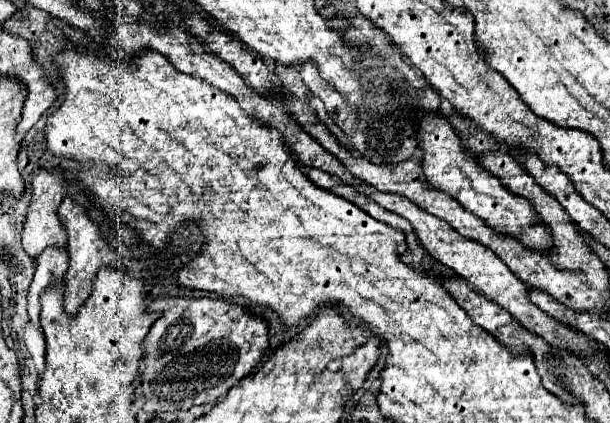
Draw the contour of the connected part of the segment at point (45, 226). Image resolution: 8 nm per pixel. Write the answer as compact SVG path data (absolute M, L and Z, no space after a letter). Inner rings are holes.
M35 169L35 173L31 175L31 183L33 183L33 195L31 195L27 219L23 223L23 249L27 251L29 257L37 259L45 247L67 245L67 231L63 229L63 223L59 221L59 215L57 215L57 209L65 197L67 181L59 177L55 169Z

